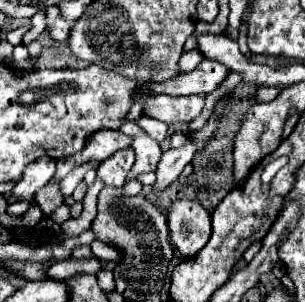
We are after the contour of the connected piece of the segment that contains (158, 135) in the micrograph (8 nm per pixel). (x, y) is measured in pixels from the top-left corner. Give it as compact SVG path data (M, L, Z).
M140 116L140 118L136 118L136 122L138 122L140 128L146 128L146 132L148 132L158 144L162 144L164 138L168 136L168 124L160 122L160 120L152 120L152 118L148 118L148 116Z

